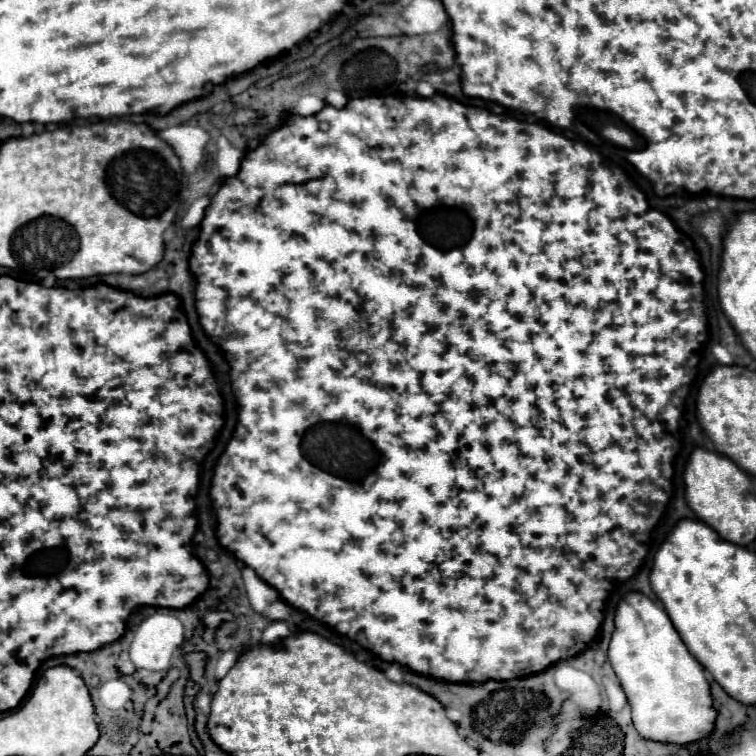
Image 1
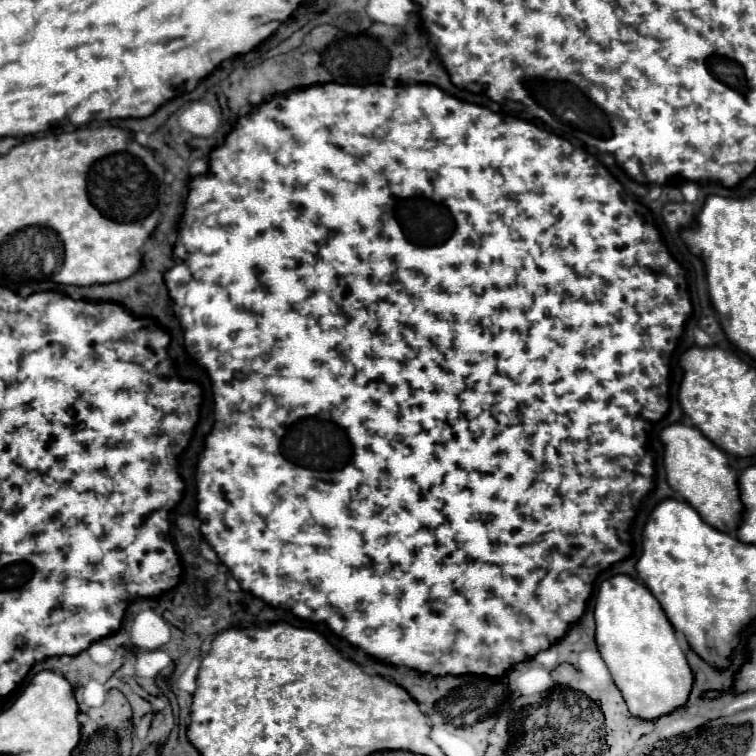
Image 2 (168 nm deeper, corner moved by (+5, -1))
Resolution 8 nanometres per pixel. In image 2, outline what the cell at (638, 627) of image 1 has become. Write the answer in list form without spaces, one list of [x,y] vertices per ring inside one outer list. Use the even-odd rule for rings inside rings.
[[[627,575],[603,581],[595,601],[595,623],[597,649],[633,717],[655,721],[687,705],[693,689],[691,667],[663,607],[643,583]]]

